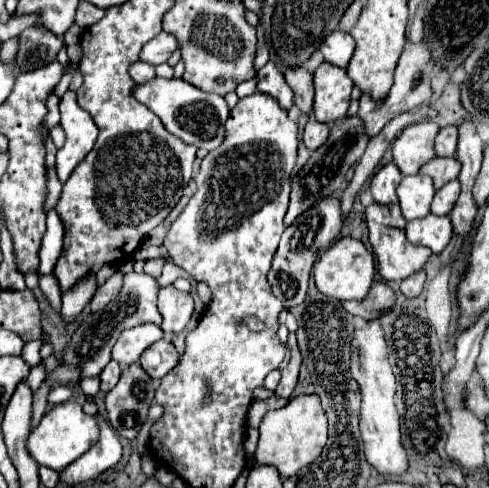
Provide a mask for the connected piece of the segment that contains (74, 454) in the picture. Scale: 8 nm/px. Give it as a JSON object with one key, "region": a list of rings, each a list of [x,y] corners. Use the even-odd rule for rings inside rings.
{"region":[[[67,401],[51,407],[43,415],[41,423],[31,431],[27,439],[27,447],[39,465],[51,467],[55,471],[63,471],[69,463],[73,463],[77,457],[89,451],[97,441],[99,441],[99,425],[95,415],[87,415],[79,403]]]}

